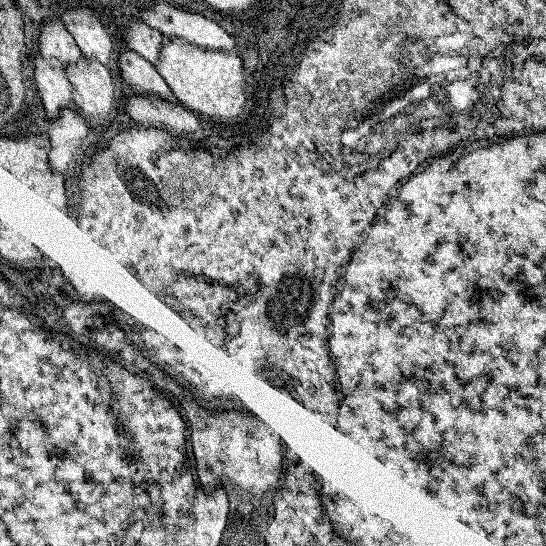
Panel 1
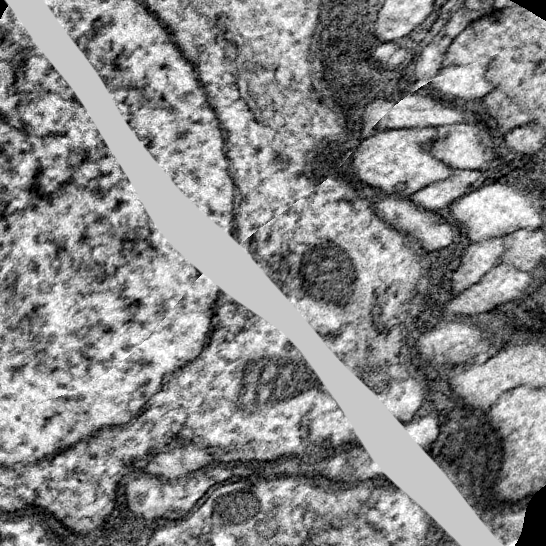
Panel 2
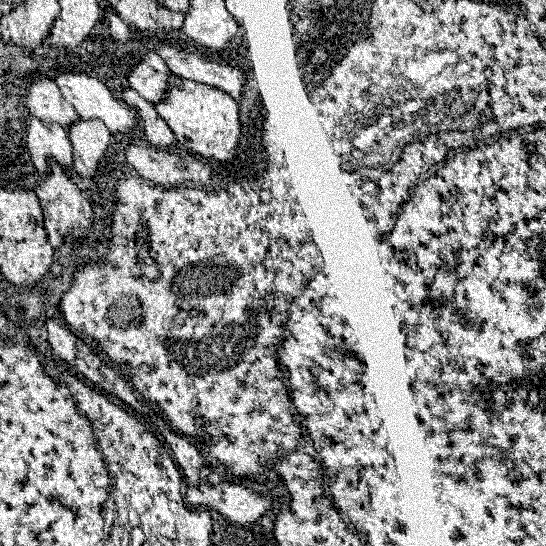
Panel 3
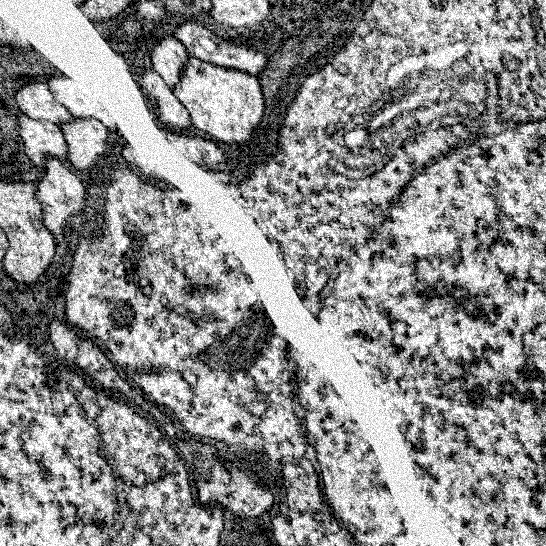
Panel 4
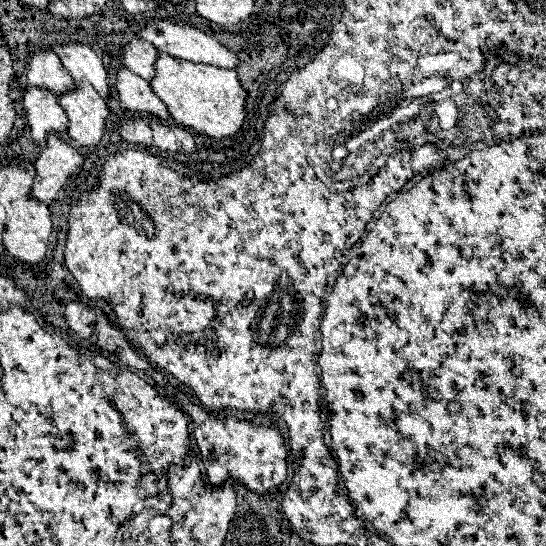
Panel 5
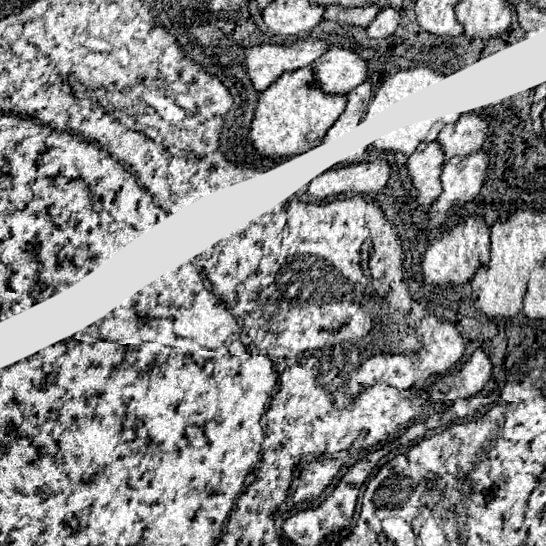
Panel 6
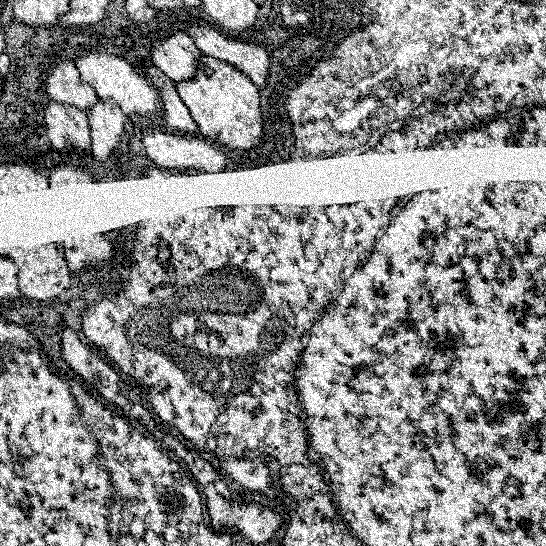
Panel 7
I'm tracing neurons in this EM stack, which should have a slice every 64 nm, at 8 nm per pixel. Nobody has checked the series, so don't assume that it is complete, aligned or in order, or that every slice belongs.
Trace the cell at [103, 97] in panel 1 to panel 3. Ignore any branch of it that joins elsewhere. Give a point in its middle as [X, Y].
[90, 138]

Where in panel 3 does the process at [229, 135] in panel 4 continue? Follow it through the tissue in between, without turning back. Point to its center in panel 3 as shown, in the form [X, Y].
[204, 121]

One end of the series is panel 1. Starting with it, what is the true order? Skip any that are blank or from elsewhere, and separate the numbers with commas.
1, 5, 4, 3, 7, 6, 2

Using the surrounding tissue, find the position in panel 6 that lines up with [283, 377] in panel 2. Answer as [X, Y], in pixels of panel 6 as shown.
[336, 363]

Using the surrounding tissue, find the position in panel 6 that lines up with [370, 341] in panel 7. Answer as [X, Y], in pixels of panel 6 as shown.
[174, 333]

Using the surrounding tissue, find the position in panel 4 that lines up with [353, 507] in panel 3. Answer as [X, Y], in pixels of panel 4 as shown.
[345, 515]

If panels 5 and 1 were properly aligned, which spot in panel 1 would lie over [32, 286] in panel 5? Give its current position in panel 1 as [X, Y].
[27, 293]

